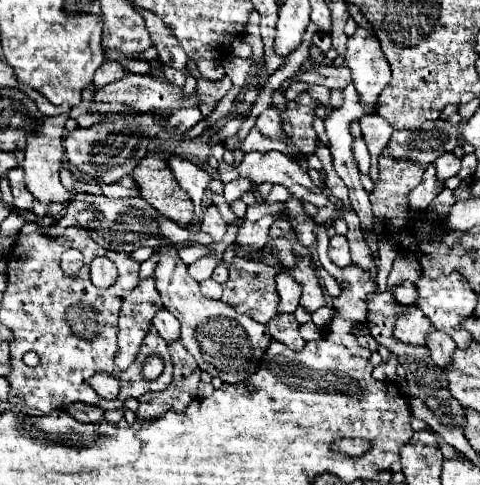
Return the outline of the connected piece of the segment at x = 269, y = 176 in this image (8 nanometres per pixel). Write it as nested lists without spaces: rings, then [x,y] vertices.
[[[253,151],[253,153],[245,153],[245,157],[243,157],[243,161],[241,161],[239,167],[231,167],[231,165],[227,165],[227,163],[221,161],[219,167],[217,167],[217,173],[219,173],[219,179],[223,183],[229,183],[231,179],[237,179],[237,177],[249,177],[253,183],[283,185],[293,197],[303,199],[307,203],[313,203],[315,207],[323,207],[323,205],[329,203],[327,195],[313,185],[309,173],[301,165],[297,165],[293,159],[289,159],[287,155],[283,155],[279,151],[269,151],[269,153],[257,153],[257,151]]]

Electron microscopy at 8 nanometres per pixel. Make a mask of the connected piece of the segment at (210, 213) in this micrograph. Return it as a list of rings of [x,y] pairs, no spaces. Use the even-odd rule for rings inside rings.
[[[211,205],[211,207],[205,209],[203,221],[201,221],[201,231],[209,233],[215,243],[219,243],[223,239],[225,231],[227,231],[227,225],[223,223],[223,219],[221,219],[221,215],[219,215],[219,211],[217,211],[215,205]]]

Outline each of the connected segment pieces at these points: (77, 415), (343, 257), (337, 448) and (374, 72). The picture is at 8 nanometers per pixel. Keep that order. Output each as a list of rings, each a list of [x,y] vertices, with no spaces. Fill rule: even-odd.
[[[83,403],[67,405],[65,411],[67,411],[73,419],[77,419],[77,421],[81,421],[81,423],[97,423],[97,421],[103,419],[103,409],[97,409],[97,407],[93,407],[93,405],[83,405]]]
[[[341,235],[331,237],[331,243],[329,243],[329,259],[331,259],[337,267],[341,267],[341,269],[351,265],[349,245],[347,245],[347,239],[345,239],[345,237],[341,237]]]
[[[341,439],[341,441],[335,441],[331,445],[331,449],[335,453],[341,453],[341,455],[349,455],[349,457],[363,457],[365,453],[369,453],[371,445],[369,441],[365,439]]]
[[[357,27],[347,41],[345,63],[353,71],[353,85],[361,95],[361,105],[373,109],[377,97],[391,81],[391,67],[381,51],[379,39],[371,31]]]

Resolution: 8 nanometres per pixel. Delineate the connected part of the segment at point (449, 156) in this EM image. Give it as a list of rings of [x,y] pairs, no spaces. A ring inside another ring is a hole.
[[[443,153],[435,163],[437,163],[437,177],[443,181],[449,177],[455,177],[461,169],[461,159],[455,157],[453,153]]]

